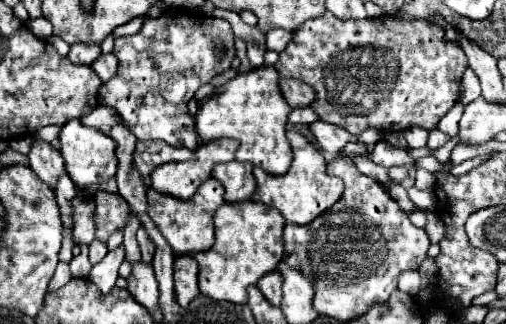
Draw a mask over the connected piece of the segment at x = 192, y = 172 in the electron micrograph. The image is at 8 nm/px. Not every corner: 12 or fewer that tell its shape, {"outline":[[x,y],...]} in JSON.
{"outline":[[213,140],[187,162],[157,166],[151,188],[189,200],[211,168],[231,162],[237,140]]}

